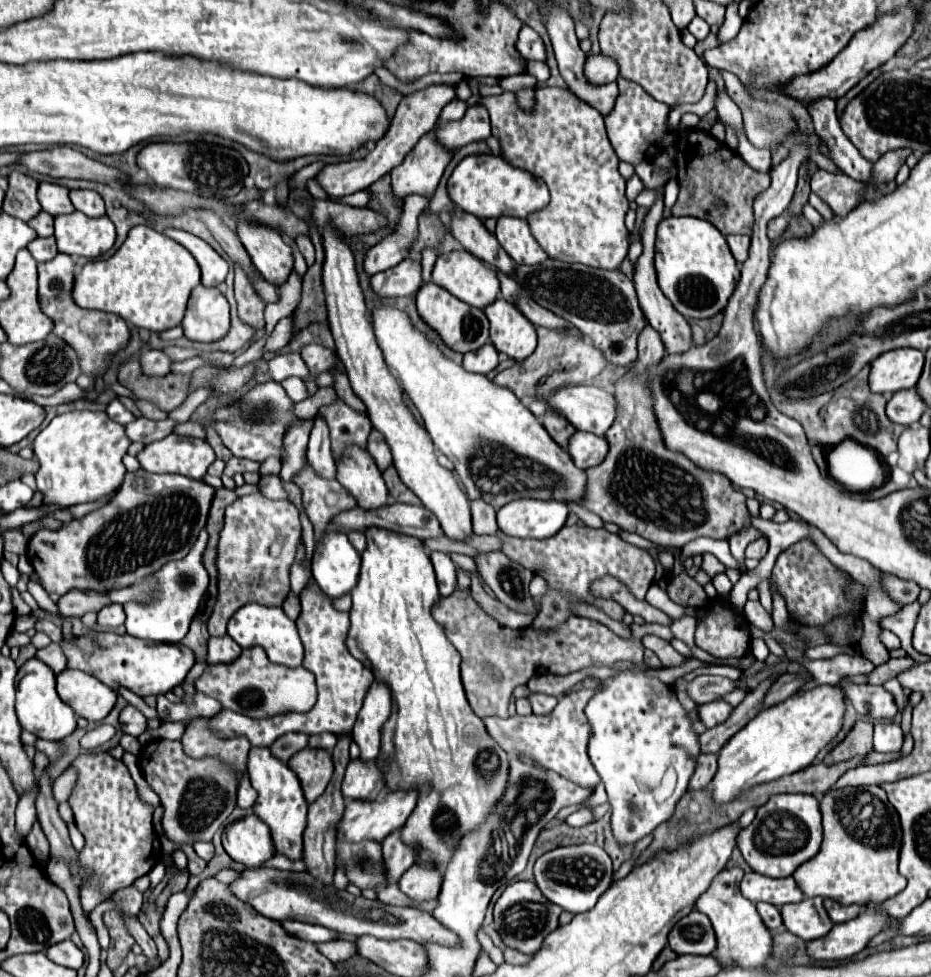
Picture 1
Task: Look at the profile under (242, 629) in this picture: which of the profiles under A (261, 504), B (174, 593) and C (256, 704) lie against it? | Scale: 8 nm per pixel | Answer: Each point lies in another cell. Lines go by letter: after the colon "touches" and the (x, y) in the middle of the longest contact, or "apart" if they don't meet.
A: touches (247, 603)
B: apart
C: touches (270, 659)

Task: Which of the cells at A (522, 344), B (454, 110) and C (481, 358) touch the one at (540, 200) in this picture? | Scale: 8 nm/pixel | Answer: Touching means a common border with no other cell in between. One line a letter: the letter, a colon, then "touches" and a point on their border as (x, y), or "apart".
A: apart
B: apart
C: apart

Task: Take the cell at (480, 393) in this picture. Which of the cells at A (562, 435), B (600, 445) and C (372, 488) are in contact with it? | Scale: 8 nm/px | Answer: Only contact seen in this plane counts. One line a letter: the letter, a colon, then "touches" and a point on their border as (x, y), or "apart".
A: touches (551, 437)
B: touches (574, 462)
C: apart

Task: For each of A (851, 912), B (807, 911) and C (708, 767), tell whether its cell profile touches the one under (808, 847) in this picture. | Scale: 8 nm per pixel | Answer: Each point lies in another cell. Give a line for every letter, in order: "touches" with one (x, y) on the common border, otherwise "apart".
A: apart
B: apart
C: apart

